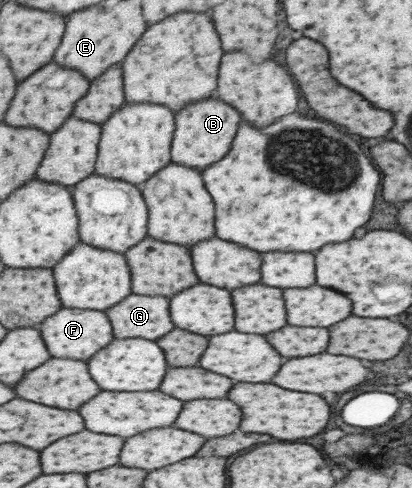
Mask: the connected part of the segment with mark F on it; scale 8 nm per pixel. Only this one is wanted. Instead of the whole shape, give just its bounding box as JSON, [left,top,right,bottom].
[42,307,114,362]

